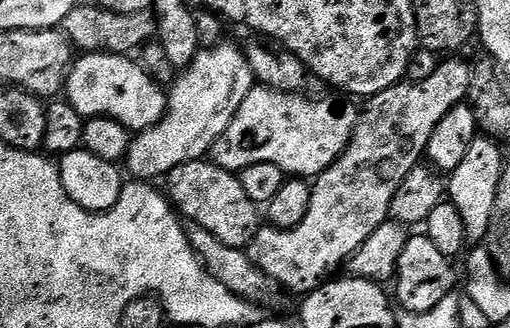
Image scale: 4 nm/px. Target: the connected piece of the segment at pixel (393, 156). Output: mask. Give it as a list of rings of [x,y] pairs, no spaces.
[[[450,59],[439,60],[442,62],[423,81],[403,79],[380,91],[375,97],[365,98],[363,105],[366,106],[361,106],[348,147],[339,155],[336,163],[332,163],[332,167],[325,169],[313,182],[308,215],[304,215],[304,219],[295,229],[259,228],[248,246],[248,252],[251,263],[264,271],[268,279],[272,279],[283,290],[291,289],[297,295],[311,293],[333,274],[330,273],[333,269],[338,269],[341,265],[343,268],[364,243],[364,239],[368,239],[372,231],[379,229],[388,220],[392,199],[395,198],[400,183],[427,156],[426,148],[437,124],[453,108],[463,104],[469,95],[471,62],[446,60]]]

